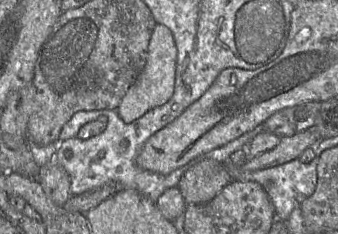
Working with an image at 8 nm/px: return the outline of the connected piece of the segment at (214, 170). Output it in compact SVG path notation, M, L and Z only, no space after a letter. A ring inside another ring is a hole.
M204 159L183 174L177 187L187 205L204 204L211 201L231 181L225 164Z

